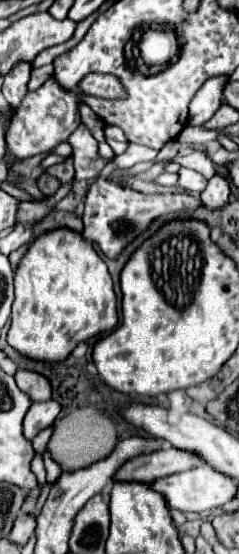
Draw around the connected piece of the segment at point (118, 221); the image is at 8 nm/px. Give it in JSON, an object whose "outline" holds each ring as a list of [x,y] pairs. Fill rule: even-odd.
{"outline":[[[105,167],[101,171],[101,177],[91,185],[87,199],[85,199],[85,213],[83,213],[83,237],[91,243],[97,243],[101,251],[113,259],[119,255],[119,251],[135,237],[139,235],[155,217],[161,215],[183,215],[189,217],[199,207],[199,201],[189,195],[179,193],[139,193],[131,187],[125,187],[123,183],[117,183],[109,179],[109,169]]]}

